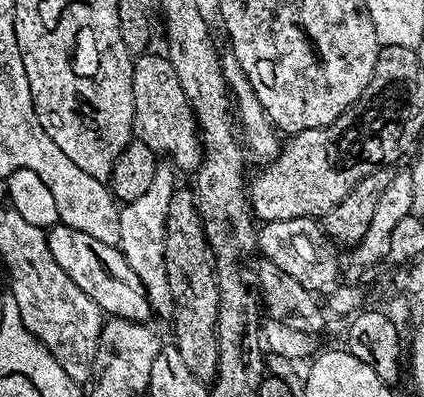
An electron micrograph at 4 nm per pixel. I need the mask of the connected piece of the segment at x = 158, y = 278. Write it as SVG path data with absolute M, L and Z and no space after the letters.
M159 162L150 185L140 197L121 206L119 217L118 246L129 261L130 267L134 269L134 273L138 274L142 281L147 291L148 303L157 316L171 316L175 310L165 263L166 217L169 215L170 201L175 195L177 186L174 173L176 174L175 168L169 162Z

